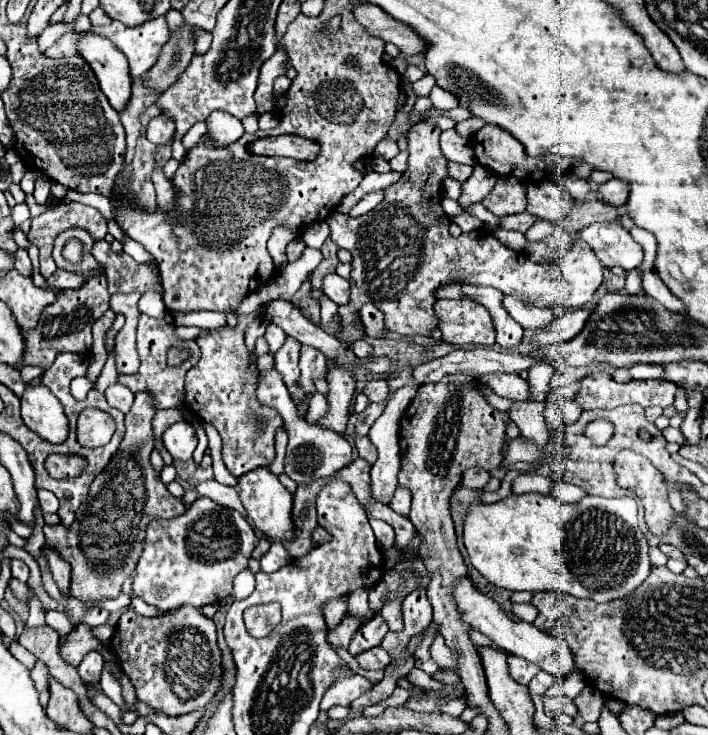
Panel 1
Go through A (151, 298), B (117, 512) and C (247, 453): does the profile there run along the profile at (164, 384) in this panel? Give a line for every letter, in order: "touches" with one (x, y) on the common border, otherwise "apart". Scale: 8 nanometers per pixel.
A: touches (152, 316)
B: touches (151, 398)
C: touches (190, 369)

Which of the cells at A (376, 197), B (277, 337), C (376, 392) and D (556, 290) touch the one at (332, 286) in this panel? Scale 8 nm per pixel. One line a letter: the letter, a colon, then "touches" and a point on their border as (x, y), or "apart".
A: apart
B: apart
C: apart
D: touches (350, 295)

